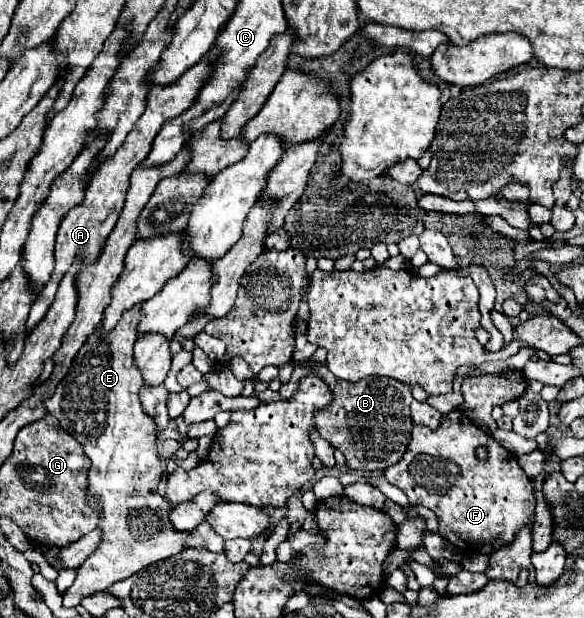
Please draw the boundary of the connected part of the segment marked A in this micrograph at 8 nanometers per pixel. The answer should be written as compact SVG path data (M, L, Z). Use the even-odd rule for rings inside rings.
M202 57L194 67L190 67L178 81L174 81L168 87L152 87L152 91L148 93L146 99L146 109L140 115L140 119L136 121L134 129L128 133L128 137L124 139L124 143L118 147L118 151L108 157L98 171L92 175L92 183L88 183L88 191L84 195L84 203L80 203L80 207L72 207L72 211L68 211L68 215L64 215L58 235L56 235L56 251L54 251L54 271L50 281L46 283L46 287L40 291L40 295L36 297L36 303L30 309L30 319L26 323L26 333L32 333L32 327L36 327L36 323L40 323L40 319L44 319L48 307L54 301L56 289L60 279L64 277L64 273L70 269L70 265L76 261L76 257L80 257L80 269L90 267L92 263L96 263L96 259L100 257L100 251L108 239L108 235L112 233L116 219L122 211L124 205L124 197L126 197L126 189L128 189L128 179L130 173L136 169L136 165L140 161L146 159L152 141L156 137L156 133L160 131L162 123L170 117L180 115L184 109L188 109L194 99L196 99L196 91L202 87L202 81L208 75L208 59Z

